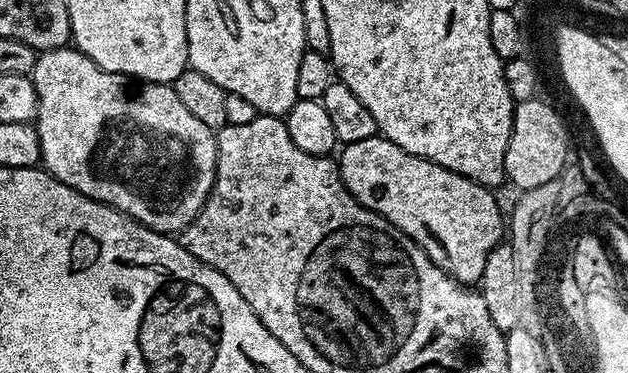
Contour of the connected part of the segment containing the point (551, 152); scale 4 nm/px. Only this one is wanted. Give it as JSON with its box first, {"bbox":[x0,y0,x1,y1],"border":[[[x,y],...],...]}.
{"bbox":[506,97,566,191],"border":[[[538,97],[529,99],[514,109],[514,124],[506,150],[506,177],[522,191],[536,189],[559,178],[566,163],[566,127],[561,117],[540,100]]]}

